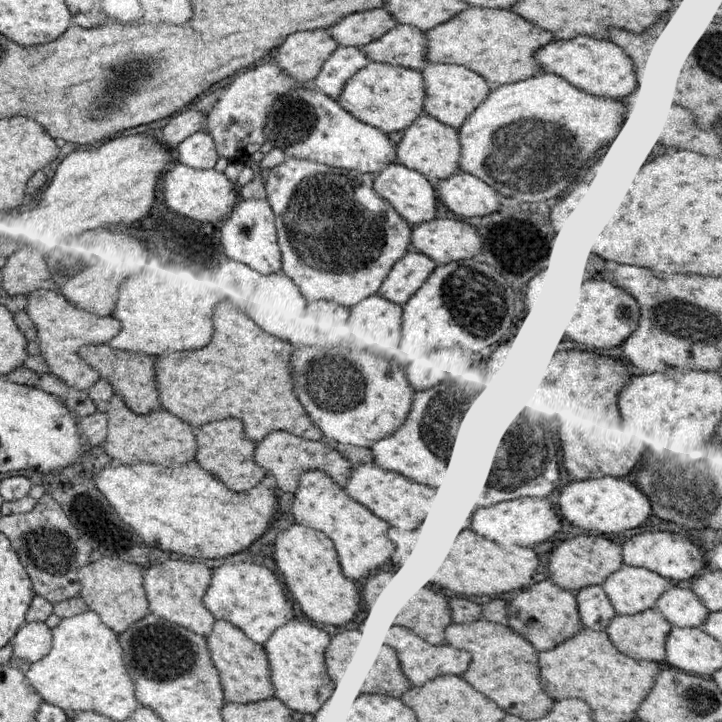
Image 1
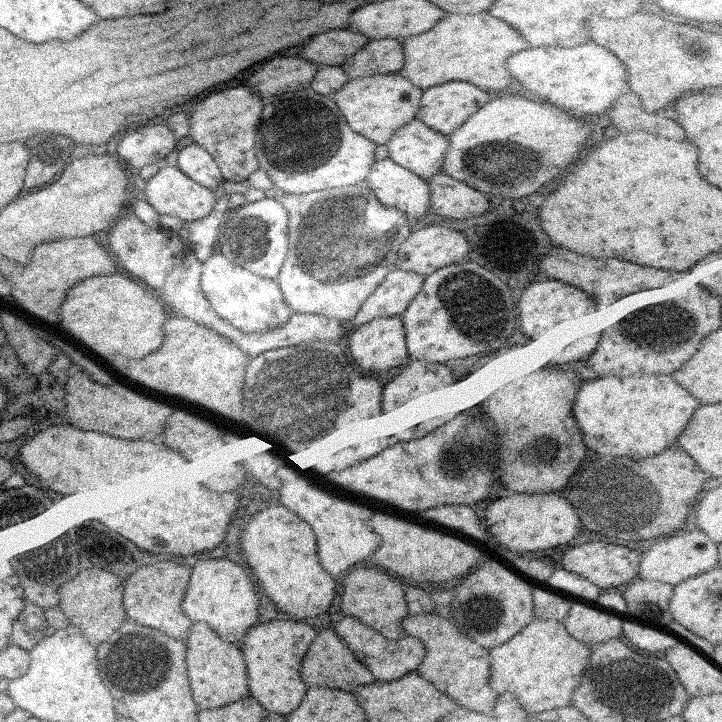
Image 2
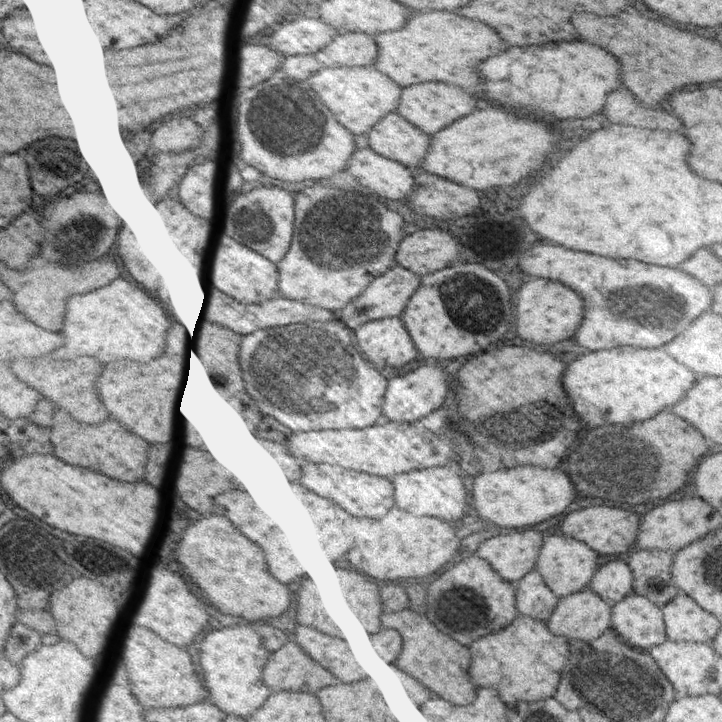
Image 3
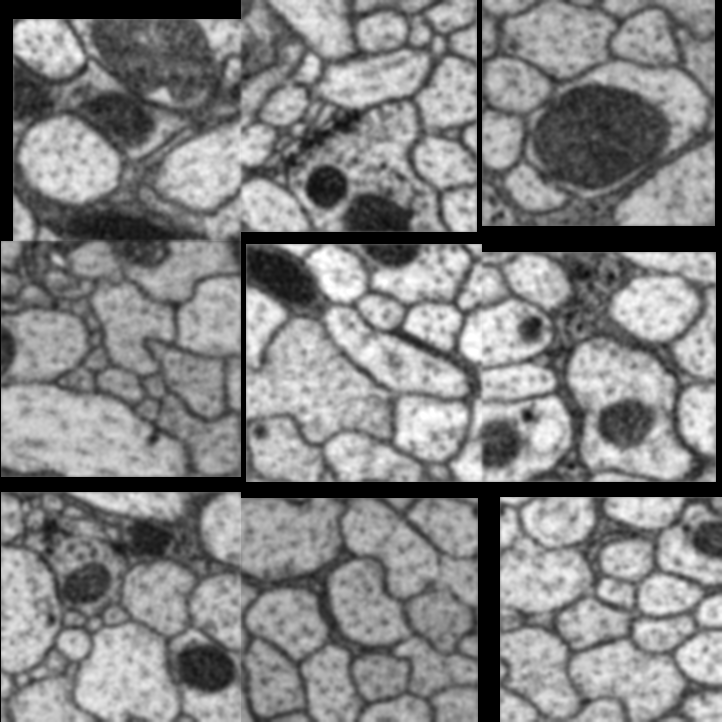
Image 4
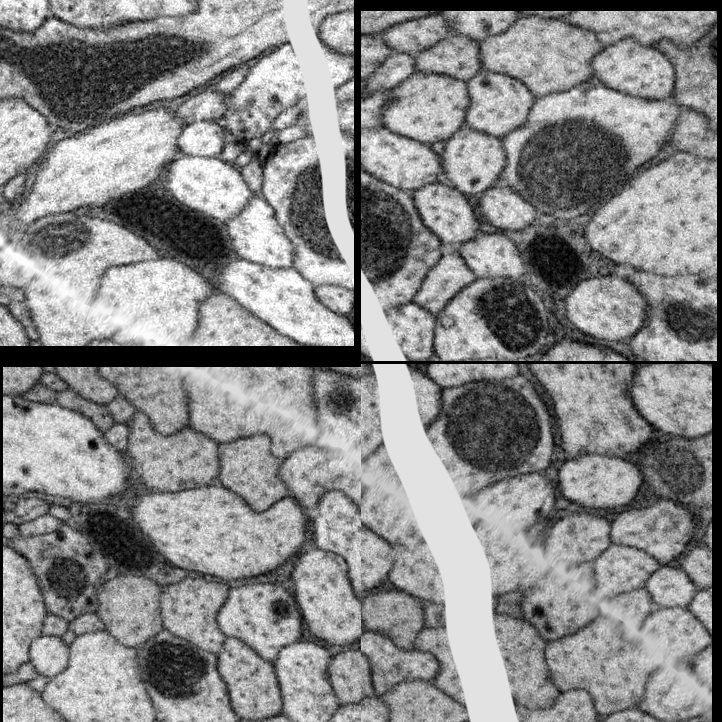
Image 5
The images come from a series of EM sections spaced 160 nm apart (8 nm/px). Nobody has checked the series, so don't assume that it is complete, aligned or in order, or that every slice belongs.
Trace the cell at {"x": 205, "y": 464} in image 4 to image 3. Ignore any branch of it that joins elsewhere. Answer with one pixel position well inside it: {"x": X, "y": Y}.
{"x": 110, "y": 449}

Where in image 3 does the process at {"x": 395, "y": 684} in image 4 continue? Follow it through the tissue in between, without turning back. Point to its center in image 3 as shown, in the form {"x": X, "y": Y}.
{"x": 291, "y": 670}

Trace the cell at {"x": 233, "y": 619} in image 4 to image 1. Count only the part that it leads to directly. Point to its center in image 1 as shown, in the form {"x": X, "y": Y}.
{"x": 175, "y": 589}

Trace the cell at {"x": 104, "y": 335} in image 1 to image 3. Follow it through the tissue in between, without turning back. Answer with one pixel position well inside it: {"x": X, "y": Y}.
{"x": 4, "y": 335}

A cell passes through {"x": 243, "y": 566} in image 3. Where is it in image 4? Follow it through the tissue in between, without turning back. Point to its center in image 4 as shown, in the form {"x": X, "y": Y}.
{"x": 356, "y": 591}

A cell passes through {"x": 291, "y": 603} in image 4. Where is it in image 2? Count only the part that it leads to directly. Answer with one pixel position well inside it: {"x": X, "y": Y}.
{"x": 220, "y": 593}

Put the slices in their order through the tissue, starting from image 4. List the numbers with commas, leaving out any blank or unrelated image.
4, 5, 1, 2, 3

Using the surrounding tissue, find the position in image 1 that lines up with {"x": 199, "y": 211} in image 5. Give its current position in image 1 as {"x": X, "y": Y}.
{"x": 212, "y": 222}

